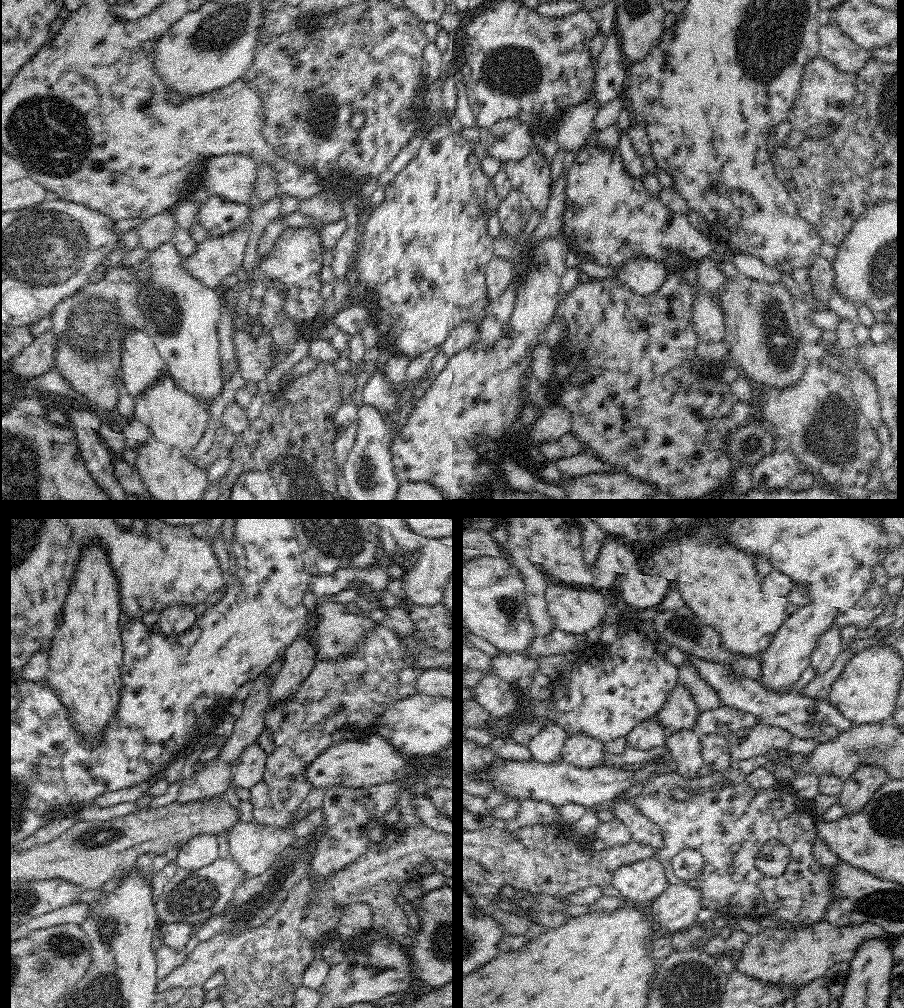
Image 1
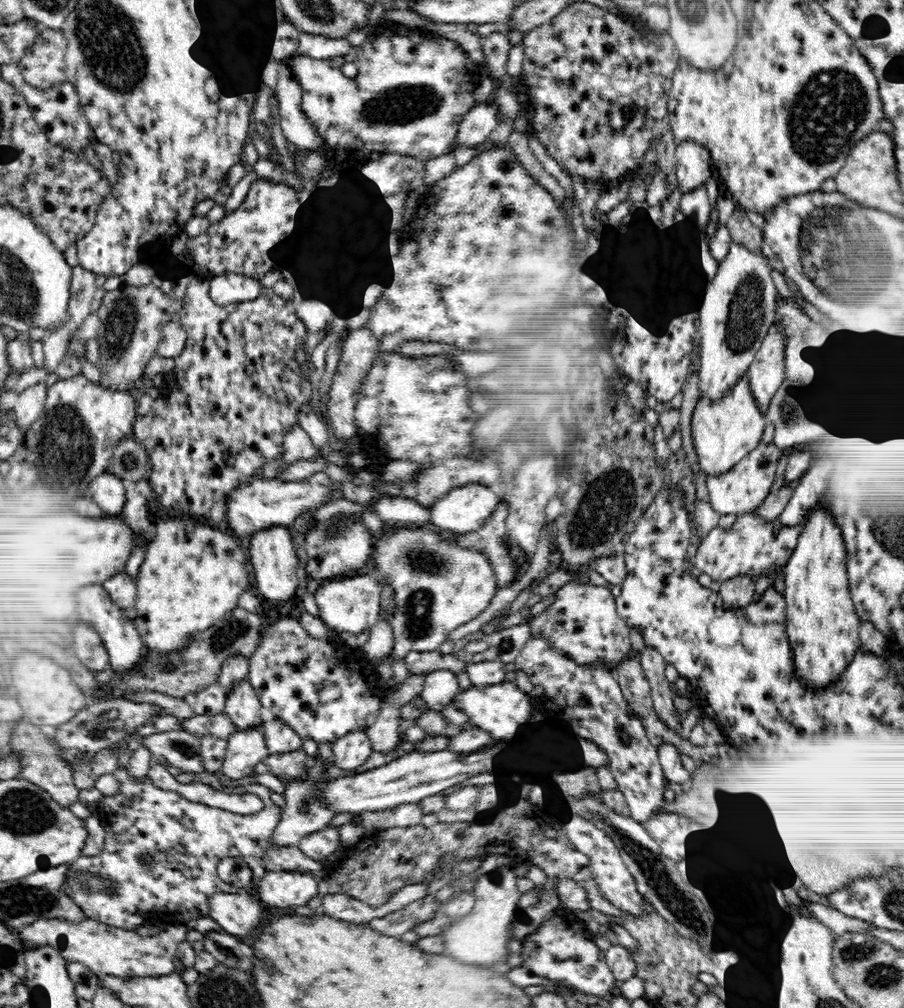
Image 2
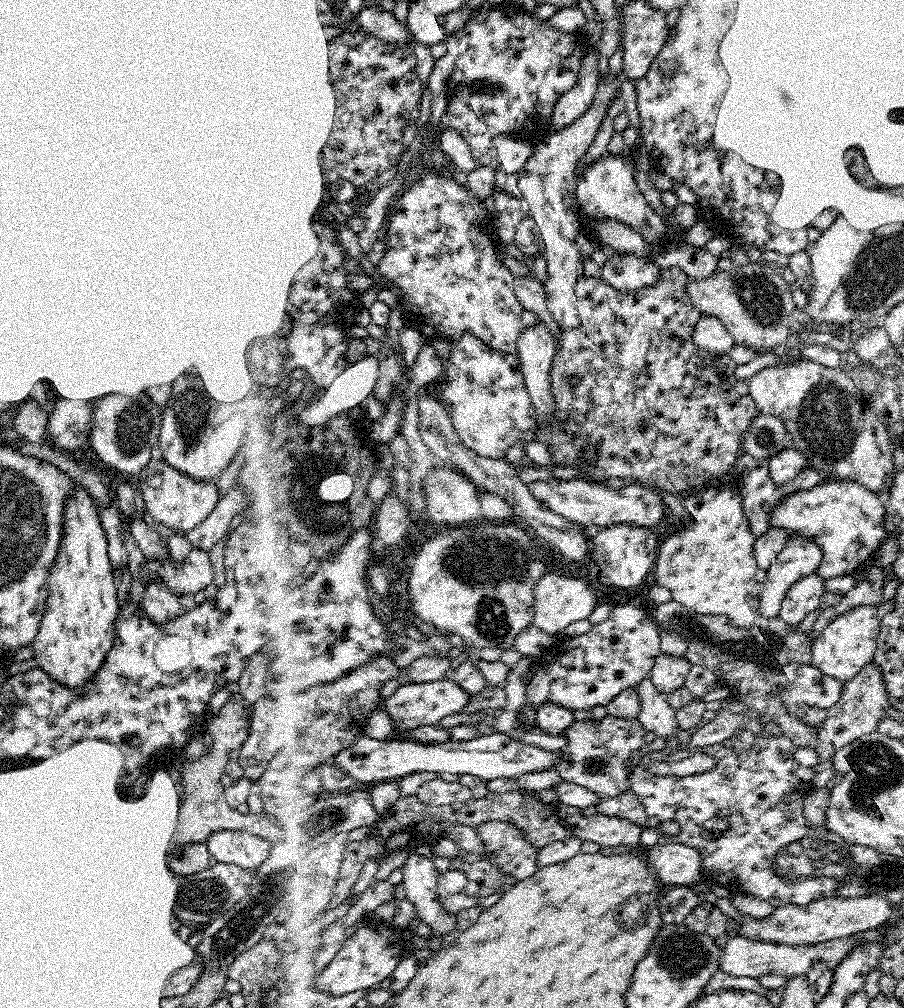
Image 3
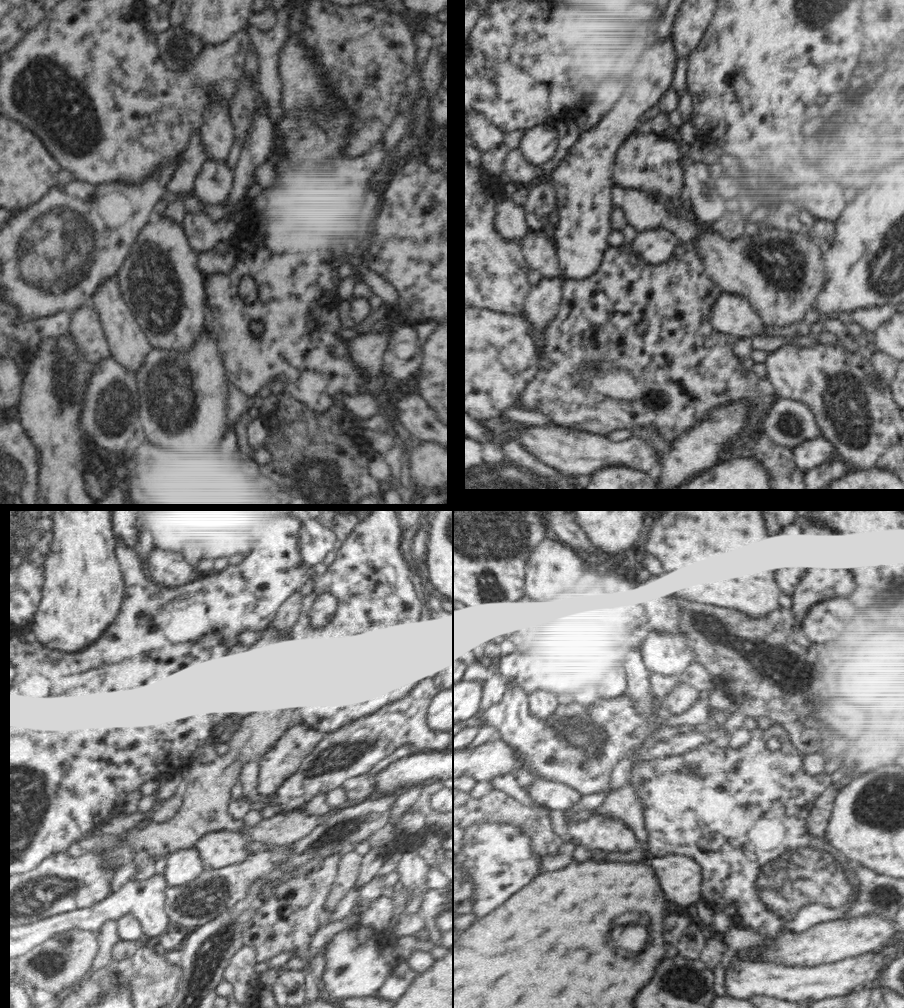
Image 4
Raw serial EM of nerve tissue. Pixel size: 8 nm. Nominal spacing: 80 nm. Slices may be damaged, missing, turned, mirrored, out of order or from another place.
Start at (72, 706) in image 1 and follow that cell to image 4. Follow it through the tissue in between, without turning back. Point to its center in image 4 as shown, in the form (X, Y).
(83, 592)

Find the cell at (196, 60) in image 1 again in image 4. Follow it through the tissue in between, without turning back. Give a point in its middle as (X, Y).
(215, 8)

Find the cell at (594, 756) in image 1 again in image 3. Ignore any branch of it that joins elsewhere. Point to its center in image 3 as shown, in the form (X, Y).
(554, 720)

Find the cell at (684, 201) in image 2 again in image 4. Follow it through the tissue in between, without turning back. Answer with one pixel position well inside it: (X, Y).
(213, 184)

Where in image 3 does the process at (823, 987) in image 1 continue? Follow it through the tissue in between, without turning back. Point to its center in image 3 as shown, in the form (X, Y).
(797, 1004)

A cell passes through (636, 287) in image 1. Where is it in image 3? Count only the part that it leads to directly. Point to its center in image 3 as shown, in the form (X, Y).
(626, 273)

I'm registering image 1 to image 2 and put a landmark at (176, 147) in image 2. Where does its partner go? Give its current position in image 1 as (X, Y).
(708, 120)

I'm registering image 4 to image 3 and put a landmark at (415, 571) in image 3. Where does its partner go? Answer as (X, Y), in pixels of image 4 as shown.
(433, 543)

